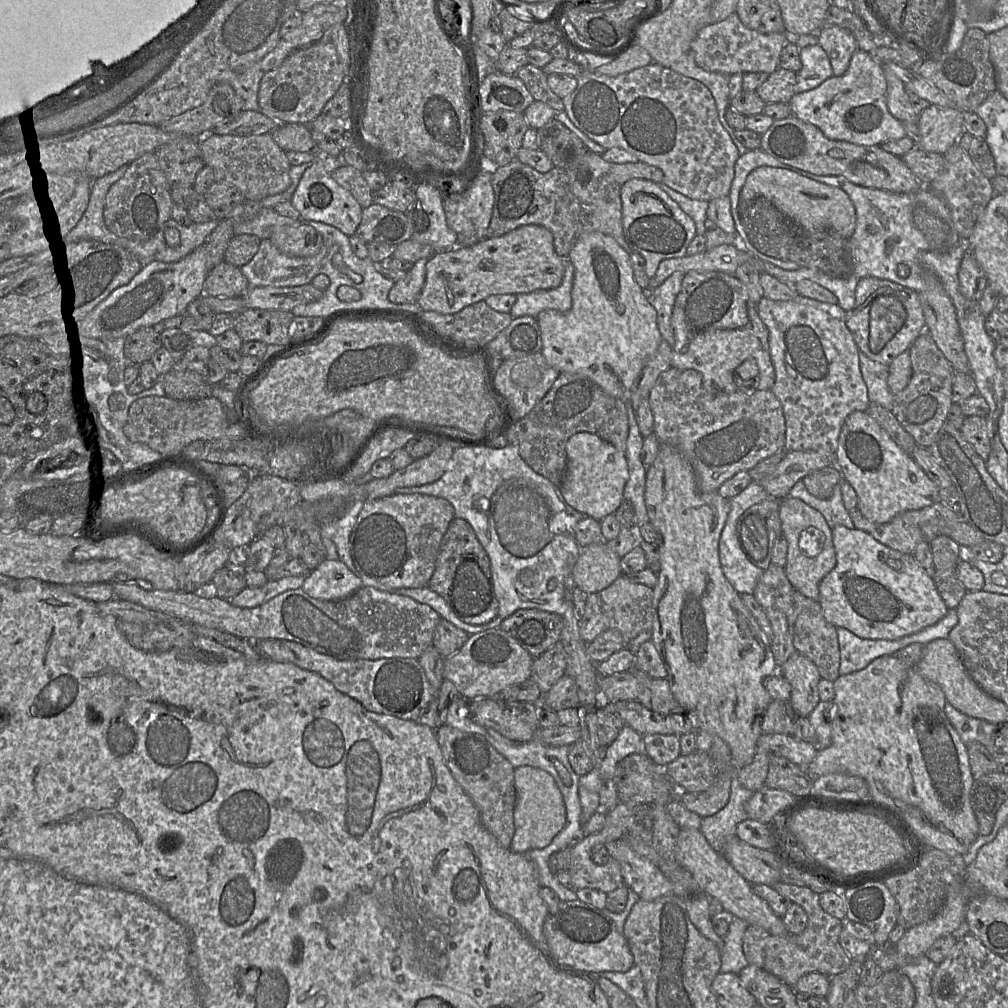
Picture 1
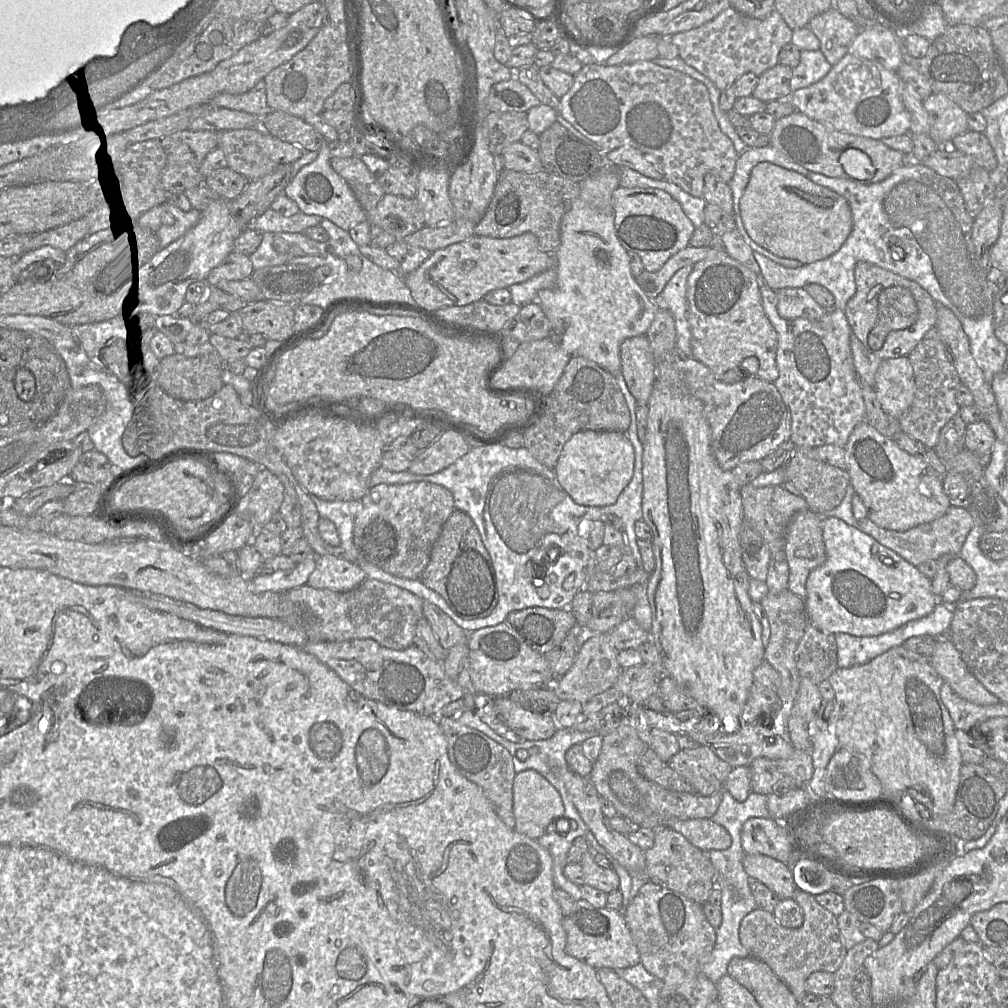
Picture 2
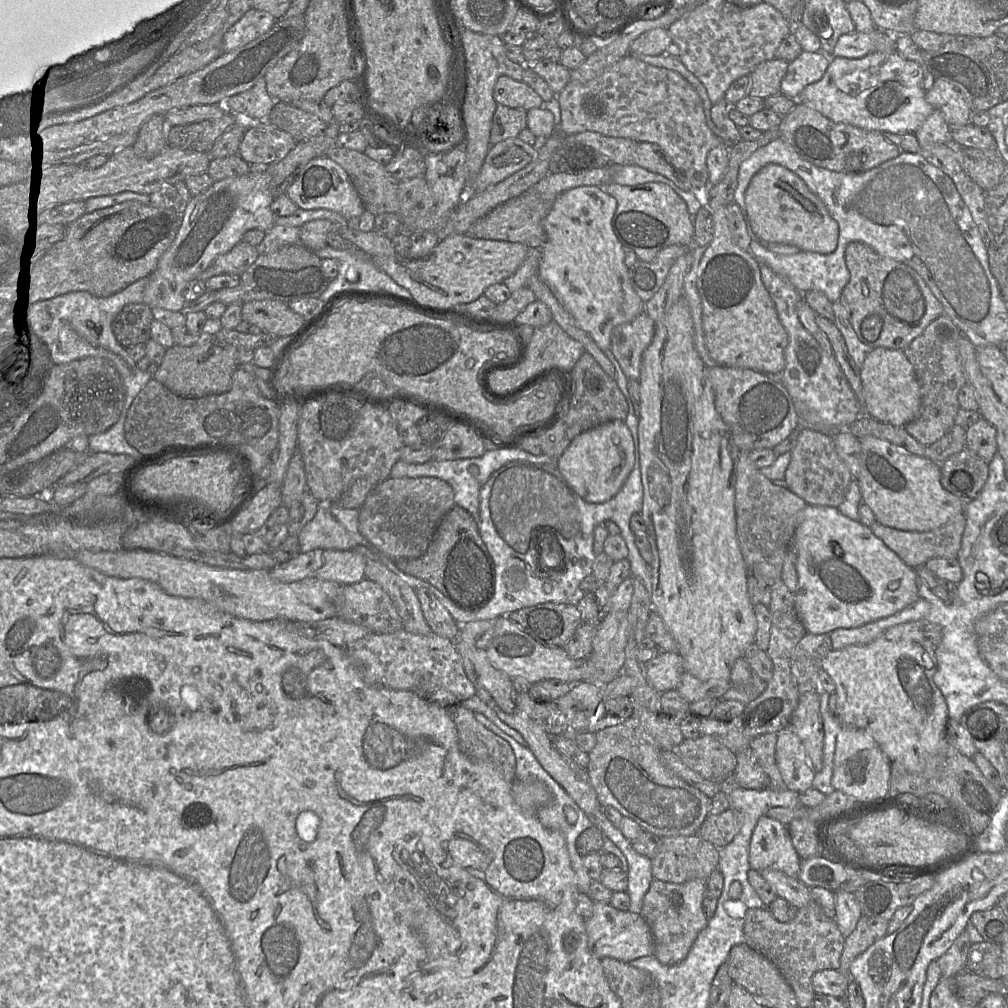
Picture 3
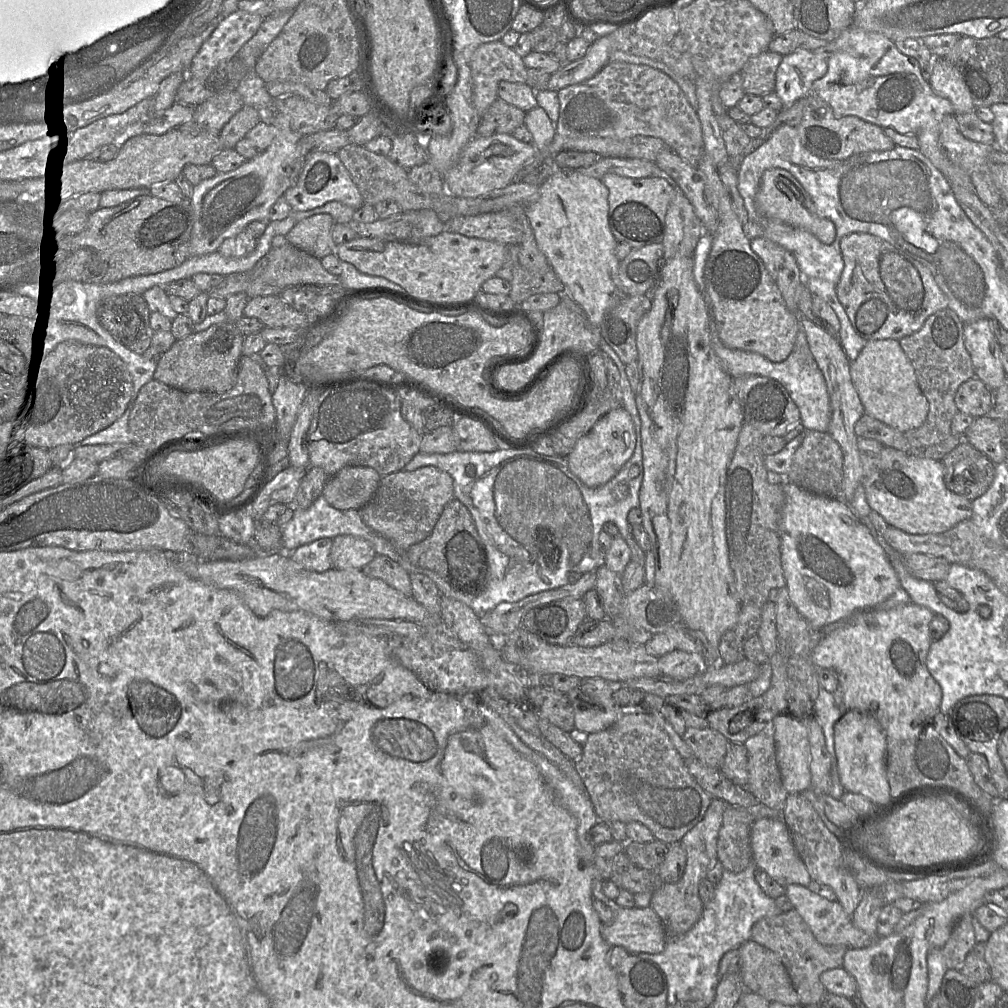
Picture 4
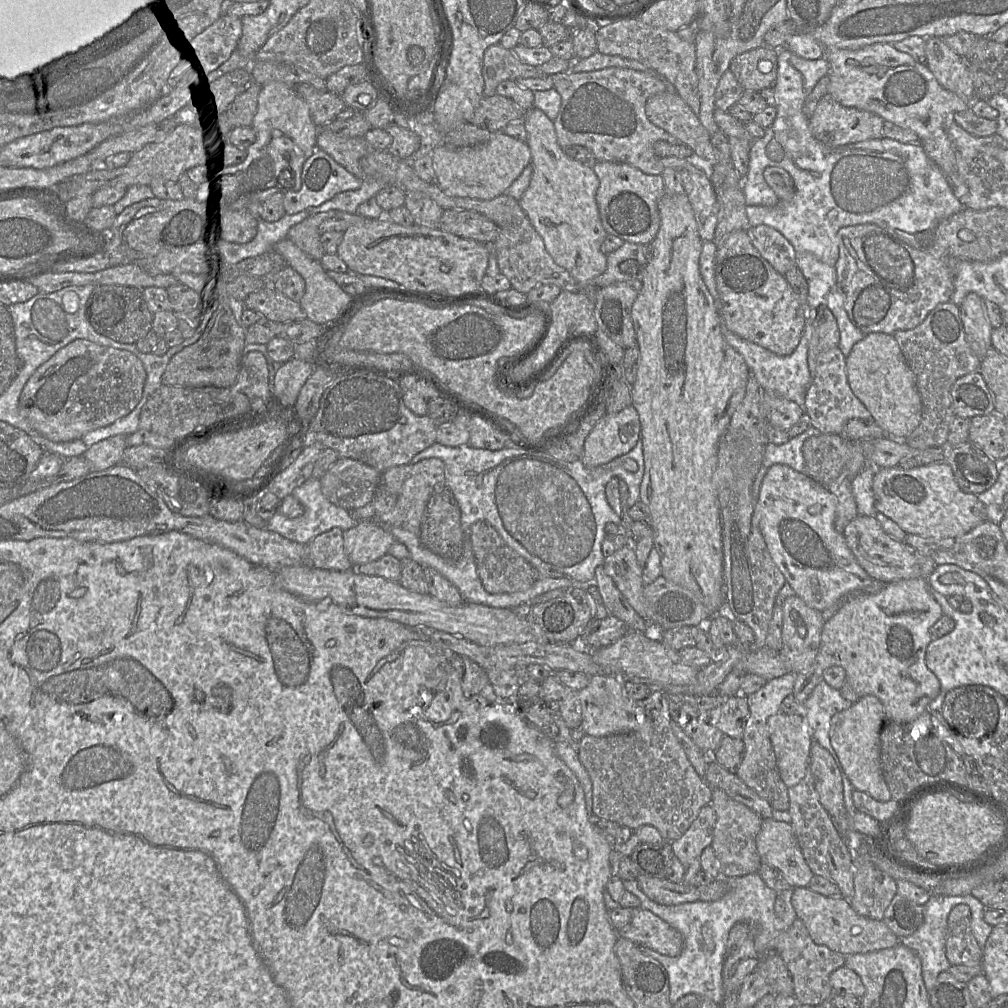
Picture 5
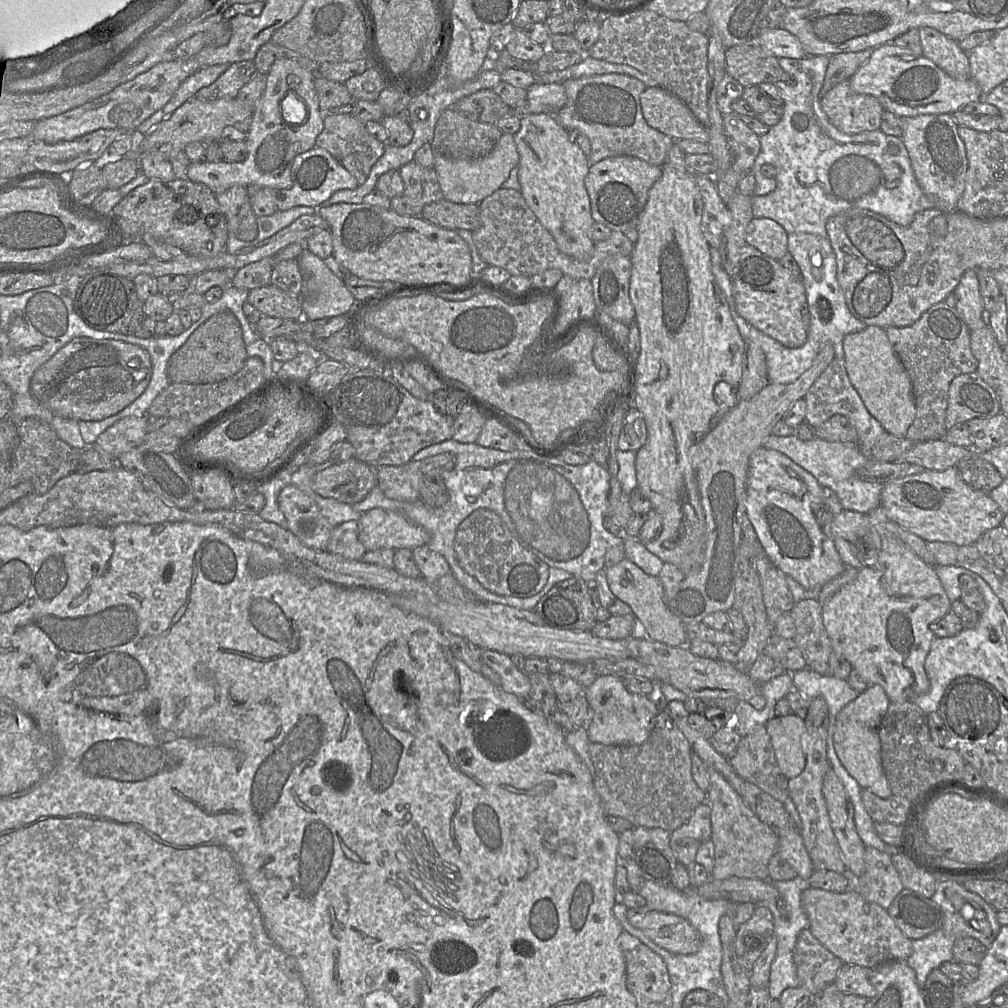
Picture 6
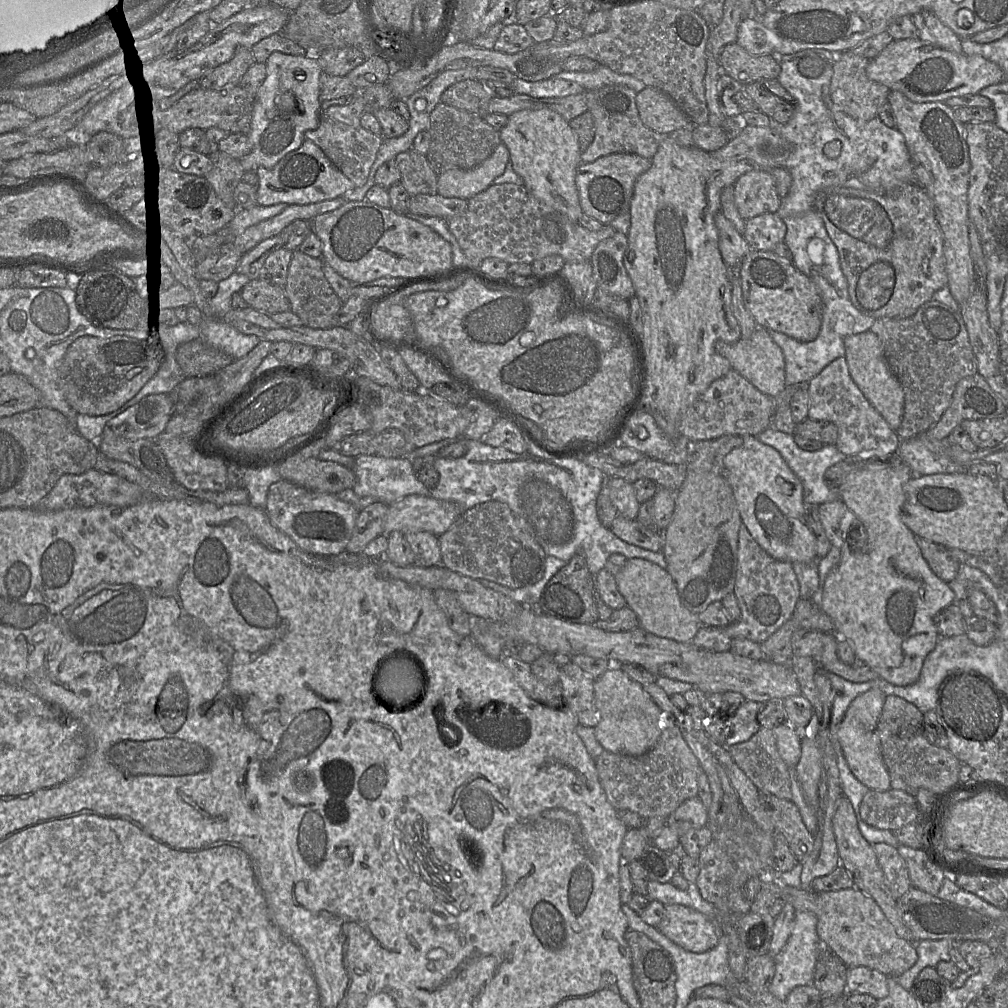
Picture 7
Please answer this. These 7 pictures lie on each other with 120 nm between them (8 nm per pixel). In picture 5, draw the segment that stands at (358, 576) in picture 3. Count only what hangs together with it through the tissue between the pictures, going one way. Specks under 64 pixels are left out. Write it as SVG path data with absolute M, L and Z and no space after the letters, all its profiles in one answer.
M361 520L357 526L344 531L343 541L346 555L358 567L387 554L396 539L376 520Z

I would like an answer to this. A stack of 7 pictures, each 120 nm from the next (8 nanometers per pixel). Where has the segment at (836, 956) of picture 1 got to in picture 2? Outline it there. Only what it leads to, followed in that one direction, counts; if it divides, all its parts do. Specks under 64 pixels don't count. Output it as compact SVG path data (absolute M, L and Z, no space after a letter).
M796 889L792 899L803 912L803 923L800 927L786 928L775 920L772 913L757 908L742 919L739 939L749 955L766 963L800 1003L807 994L805 981L808 976L816 971L836 972L847 949L838 928L837 917L822 907L814 895Z

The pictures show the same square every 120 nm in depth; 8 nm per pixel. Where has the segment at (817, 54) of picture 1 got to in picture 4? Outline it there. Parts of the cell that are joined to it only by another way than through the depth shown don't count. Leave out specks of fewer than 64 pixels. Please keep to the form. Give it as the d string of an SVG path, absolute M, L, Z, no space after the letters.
M799 47L784 55L776 71L775 92L784 109L789 109L797 100L806 97L814 81L828 71L827 60L817 57L813 51Z

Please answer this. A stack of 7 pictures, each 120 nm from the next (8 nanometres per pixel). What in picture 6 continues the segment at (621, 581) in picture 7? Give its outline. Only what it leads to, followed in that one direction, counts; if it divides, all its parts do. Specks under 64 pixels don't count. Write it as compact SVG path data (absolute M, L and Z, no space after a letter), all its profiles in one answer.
M627 557L616 565L607 567L606 575L613 594L631 607L635 619L643 625L646 630L645 637L670 646L688 644L685 624L665 604L664 589L658 576L648 575Z

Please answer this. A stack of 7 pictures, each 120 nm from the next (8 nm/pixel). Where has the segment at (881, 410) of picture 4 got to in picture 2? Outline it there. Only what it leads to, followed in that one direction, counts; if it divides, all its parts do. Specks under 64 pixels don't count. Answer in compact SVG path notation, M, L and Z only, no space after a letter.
M909 357L882 360L873 388L883 410L896 419L902 417L915 395L914 371Z

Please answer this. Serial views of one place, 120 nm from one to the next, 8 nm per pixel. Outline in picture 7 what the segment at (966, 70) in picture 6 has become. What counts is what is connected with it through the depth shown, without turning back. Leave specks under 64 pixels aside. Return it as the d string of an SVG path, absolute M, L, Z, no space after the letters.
M921 11L911 16L918 30L919 39L944 50L962 53L961 38L930 11Z

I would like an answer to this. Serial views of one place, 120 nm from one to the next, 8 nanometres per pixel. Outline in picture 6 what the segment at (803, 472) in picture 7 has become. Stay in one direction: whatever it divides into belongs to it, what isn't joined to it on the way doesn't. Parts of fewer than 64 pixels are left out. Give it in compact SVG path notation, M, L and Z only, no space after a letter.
M770 434L764 439L763 446L783 453L812 474L823 488L833 490L845 510L868 513L880 505L884 484L858 478L857 471L865 465L868 457L856 443L826 441L816 436L809 441L802 441L793 434L787 437Z

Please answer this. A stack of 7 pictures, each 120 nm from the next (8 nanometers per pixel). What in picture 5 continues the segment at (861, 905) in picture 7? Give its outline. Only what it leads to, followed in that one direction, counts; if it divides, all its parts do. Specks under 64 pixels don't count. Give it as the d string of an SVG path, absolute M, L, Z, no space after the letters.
M807 887L793 889L791 904L808 930L815 944L824 945L845 956L888 949L900 943L897 937L883 922L857 914L850 901L843 897L826 897Z

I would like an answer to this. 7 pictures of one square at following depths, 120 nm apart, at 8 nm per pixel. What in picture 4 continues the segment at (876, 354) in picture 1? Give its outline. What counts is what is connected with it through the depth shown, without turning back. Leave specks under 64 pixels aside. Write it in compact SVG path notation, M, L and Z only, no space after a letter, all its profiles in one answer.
M854 232L841 238L840 249L844 268L836 284L836 294L854 330L867 341L900 340L920 330L929 316L948 307L948 298L930 270L900 247L868 233Z

